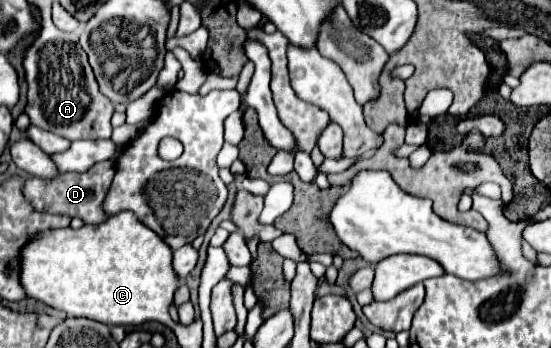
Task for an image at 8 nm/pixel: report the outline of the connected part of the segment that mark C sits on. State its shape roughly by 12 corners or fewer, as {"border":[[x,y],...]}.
{"border":[[131,211],[39,233],[29,297],[173,327],[173,249]]}

